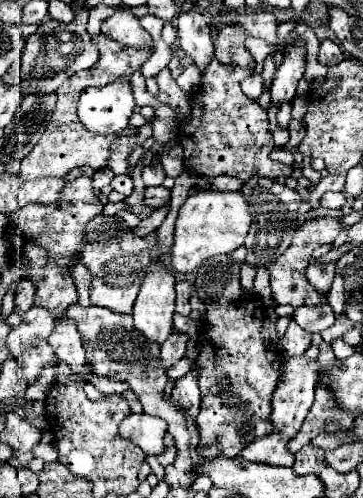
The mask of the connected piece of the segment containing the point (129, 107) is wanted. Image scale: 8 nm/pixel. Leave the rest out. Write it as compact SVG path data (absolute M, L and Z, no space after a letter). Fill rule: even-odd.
M116 79L116 83L100 89L88 87L80 95L78 115L92 133L108 135L128 125L134 105L130 79Z

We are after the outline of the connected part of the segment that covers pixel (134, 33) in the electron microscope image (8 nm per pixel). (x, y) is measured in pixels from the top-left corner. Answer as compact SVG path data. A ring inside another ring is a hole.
M118 11L116 15L108 17L102 25L102 33L118 43L124 43L126 47L154 49L154 41L150 33L140 25L138 17L134 17L130 11Z

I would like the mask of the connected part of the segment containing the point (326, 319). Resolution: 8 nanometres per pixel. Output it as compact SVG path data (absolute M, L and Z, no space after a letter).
M304 307L304 309L294 311L294 321L302 329L318 333L318 331L324 331L324 329L332 327L336 317L334 317L332 307Z

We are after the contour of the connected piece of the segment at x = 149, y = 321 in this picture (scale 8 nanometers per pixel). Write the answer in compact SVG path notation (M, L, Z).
M152 261L132 309L134 327L156 345L162 345L172 335L174 281L162 261Z

